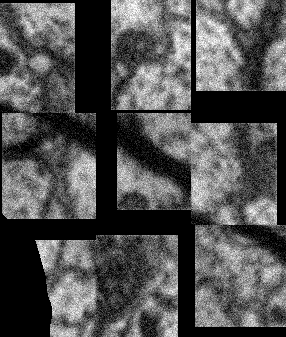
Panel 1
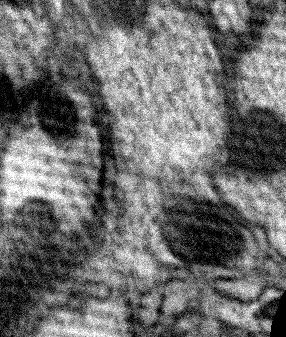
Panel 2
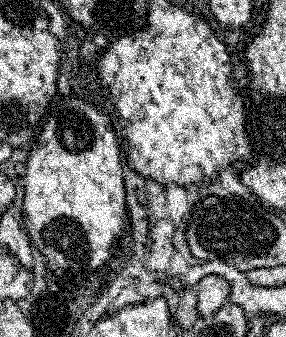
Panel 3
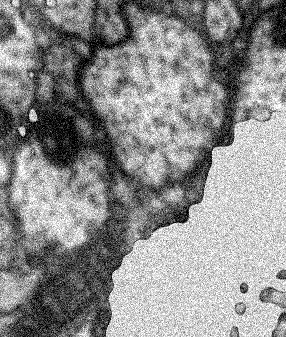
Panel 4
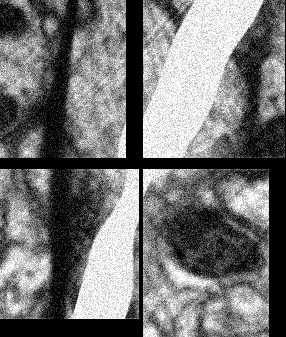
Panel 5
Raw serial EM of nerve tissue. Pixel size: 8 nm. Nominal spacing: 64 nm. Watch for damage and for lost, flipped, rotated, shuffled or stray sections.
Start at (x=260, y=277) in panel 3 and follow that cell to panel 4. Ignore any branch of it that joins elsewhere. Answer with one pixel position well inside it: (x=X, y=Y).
(x=284, y=298)

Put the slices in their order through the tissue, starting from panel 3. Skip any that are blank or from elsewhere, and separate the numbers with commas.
3, 2, 1, 5, 4

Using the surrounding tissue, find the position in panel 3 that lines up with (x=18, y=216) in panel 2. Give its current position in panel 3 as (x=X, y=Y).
(x=45, y=232)

